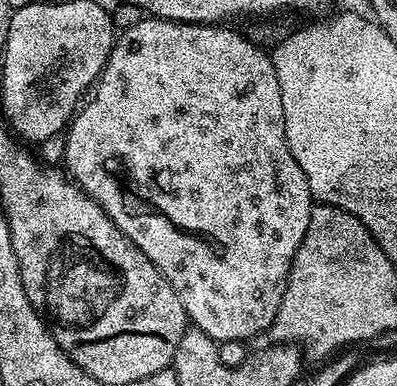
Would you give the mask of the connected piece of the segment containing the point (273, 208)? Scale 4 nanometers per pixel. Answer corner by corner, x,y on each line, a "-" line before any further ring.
147,16
139,24
135,24
135,28
127,28
120,31
116,35
113,47
109,53
109,59
103,68
101,77
95,83
95,89
92,91
92,94
94,93
93,99
91,99
91,94
91,97
78,109
73,121
67,127
67,133
64,135
64,138
66,138
65,163
63,163
69,177
90,198
93,198
101,205
103,212
107,212
107,216
111,216
111,220
115,225
141,249
143,256
147,256
147,260
151,260
151,264
155,264
155,268
159,268
159,272
169,281
171,288
175,288
175,296
179,296
179,300
183,304
186,319
196,329
207,332
207,336
211,336
213,341
218,344
223,342
245,342
246,340
250,340
249,338
255,337
256,334
264,335
268,331
270,324
275,320
275,312
279,312
279,300
283,300
283,292
287,288
287,276
291,272
291,264
295,260
295,252
299,252
299,244
303,244
303,236
307,236
307,220
311,220
311,212
315,205
314,196
309,191
309,185
307,184
307,176
303,176
303,168
299,168
299,164
295,160
295,156
291,156
291,148
287,144
285,117
283,116
283,96
279,92
279,76
275,76
273,59
260,45
254,43
244,33
240,34
237,30
228,30
227,27
228,25
225,24
172,22
166,18

